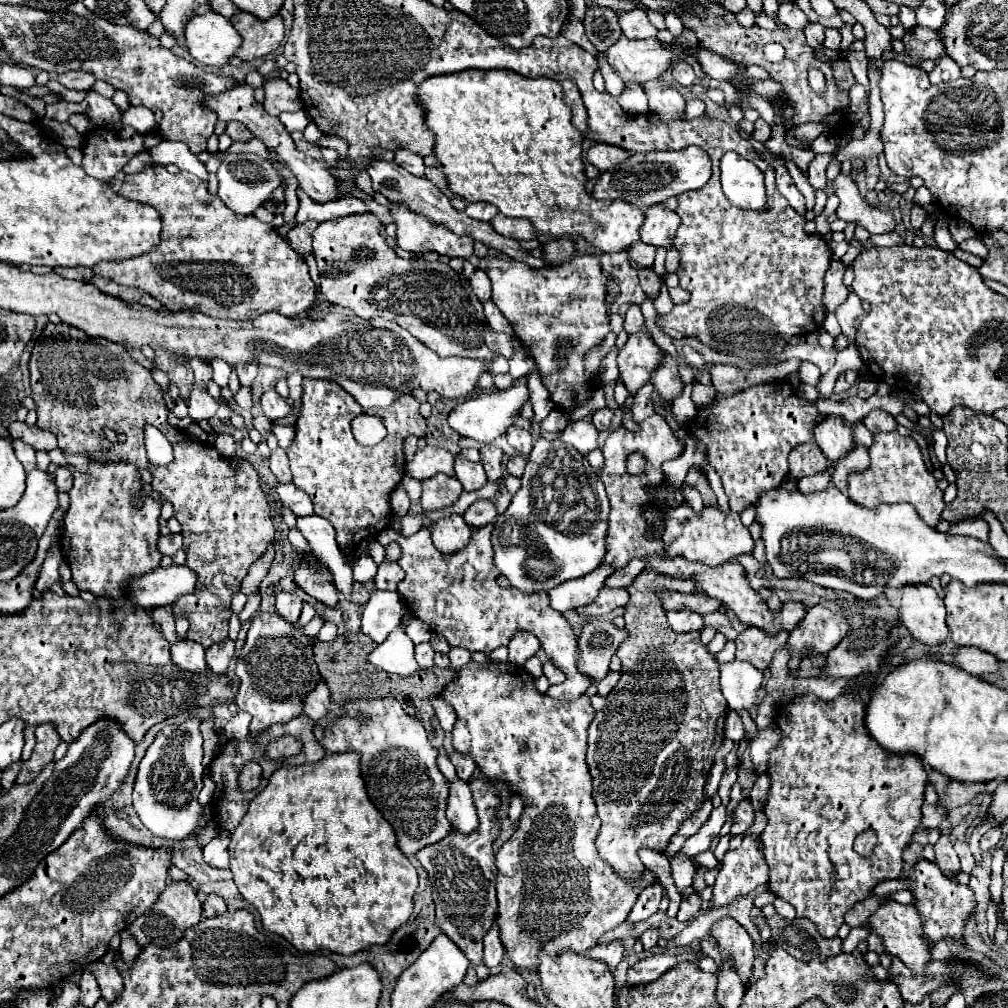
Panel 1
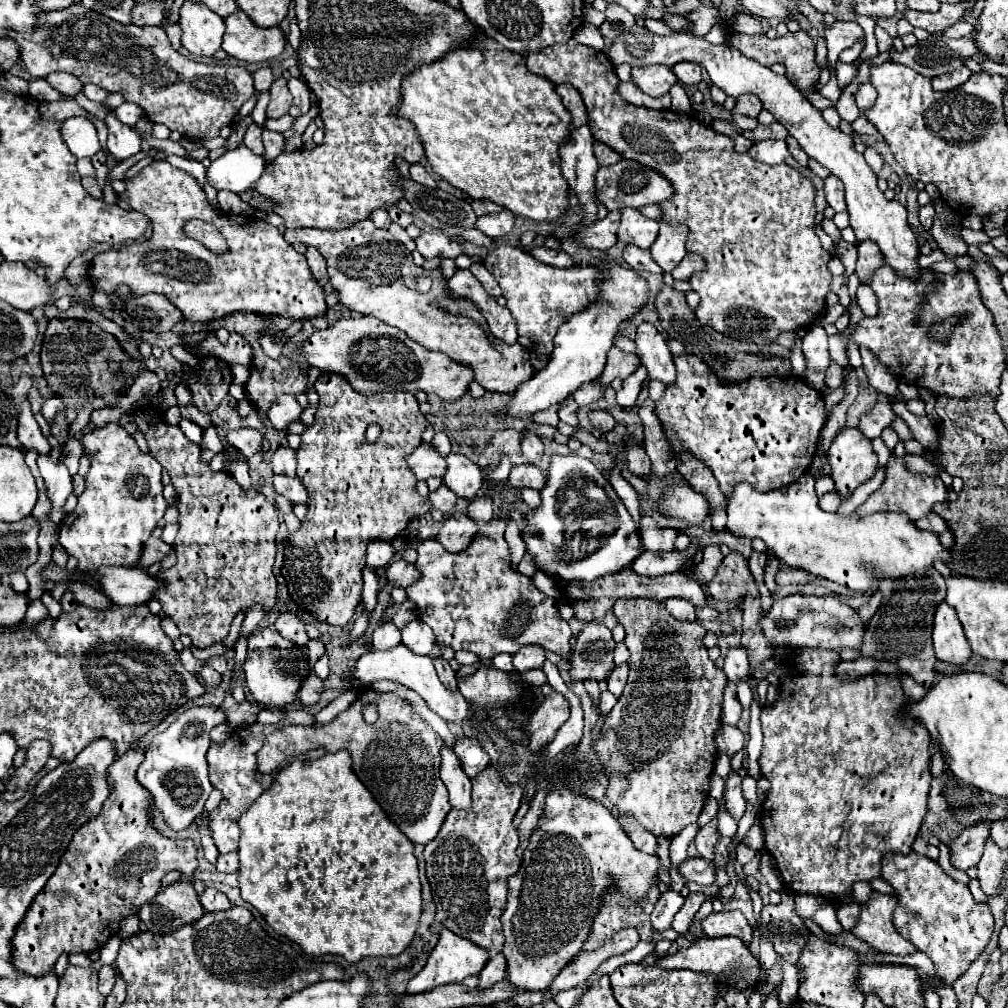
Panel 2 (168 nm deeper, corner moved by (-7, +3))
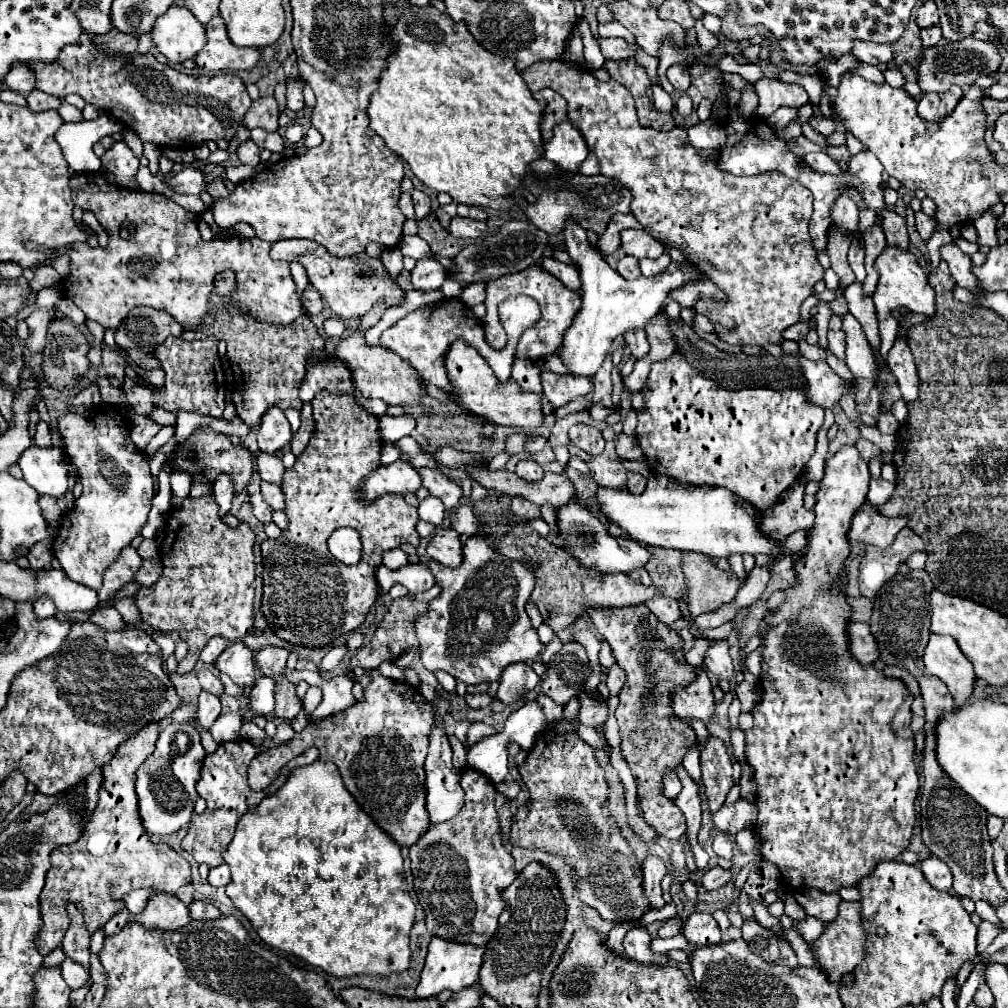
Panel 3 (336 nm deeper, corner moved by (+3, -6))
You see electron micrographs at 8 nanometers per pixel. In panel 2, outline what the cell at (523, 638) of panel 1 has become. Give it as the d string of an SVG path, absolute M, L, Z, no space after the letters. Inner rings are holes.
M525 645L523 649L519 649L519 653L513 655L513 667L519 673L541 667L543 661L545 661L545 651L539 645Z

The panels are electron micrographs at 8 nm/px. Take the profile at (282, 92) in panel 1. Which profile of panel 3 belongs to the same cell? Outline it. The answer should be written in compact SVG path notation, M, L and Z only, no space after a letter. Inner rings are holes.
M265 96L265 98L259 98L259 100L255 100L251 104L251 108L245 114L243 124L245 124L247 130L261 128L265 132L275 132L279 128L277 118L279 118L279 112L277 112L275 98L273 96Z

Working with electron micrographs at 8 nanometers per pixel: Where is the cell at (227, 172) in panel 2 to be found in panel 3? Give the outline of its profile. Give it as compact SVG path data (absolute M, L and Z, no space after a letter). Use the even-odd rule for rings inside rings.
M183 168L181 172L177 172L175 176L163 180L171 190L175 190L177 194L195 194L199 196L201 192L205 192L205 174L201 170L193 170L193 168Z

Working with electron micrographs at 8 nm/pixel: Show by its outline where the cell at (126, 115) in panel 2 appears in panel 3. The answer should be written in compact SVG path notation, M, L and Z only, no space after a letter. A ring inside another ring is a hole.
M103 114L97 120L63 122L55 138L71 170L97 172L101 168L101 161L93 153L93 144L99 142L103 136L111 136L117 132L123 132L123 124Z

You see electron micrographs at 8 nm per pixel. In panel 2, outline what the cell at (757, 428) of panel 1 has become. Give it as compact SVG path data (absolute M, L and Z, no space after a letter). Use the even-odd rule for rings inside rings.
M695 355L675 357L677 379L655 403L655 413L663 423L663 431L675 453L691 451L713 471L725 497L731 497L739 481L751 483L757 491L771 491L795 483L811 465L817 451L819 431L825 425L823 395L807 385L807 381L787 377L751 377L741 383L725 383L715 377L707 365Z

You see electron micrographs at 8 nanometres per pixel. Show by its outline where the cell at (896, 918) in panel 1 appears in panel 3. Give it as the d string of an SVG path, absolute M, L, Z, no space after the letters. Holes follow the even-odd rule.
M845 902L839 904L839 914L833 922L825 924L825 930L821 936L809 944L809 950L813 952L815 960L819 962L819 968L827 974L829 982L841 980L841 976L849 974L865 956L865 932L861 926L861 904L859 902Z

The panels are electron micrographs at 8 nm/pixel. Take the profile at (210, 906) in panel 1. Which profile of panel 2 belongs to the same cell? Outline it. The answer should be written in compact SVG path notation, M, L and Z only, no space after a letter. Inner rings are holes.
M207 889L205 893L199 895L199 901L205 907L205 911L225 911L231 907L227 895L223 895L217 889Z

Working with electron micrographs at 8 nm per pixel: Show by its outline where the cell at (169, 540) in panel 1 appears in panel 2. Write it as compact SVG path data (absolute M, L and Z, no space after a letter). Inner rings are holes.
M153 537L153 539L147 539L139 565L141 565L141 567L149 567L149 565L161 561L163 557L167 557L167 555L171 555L171 553L173 553L173 547L171 547L169 543L165 543L165 541L161 541L161 539L155 539L155 537Z

